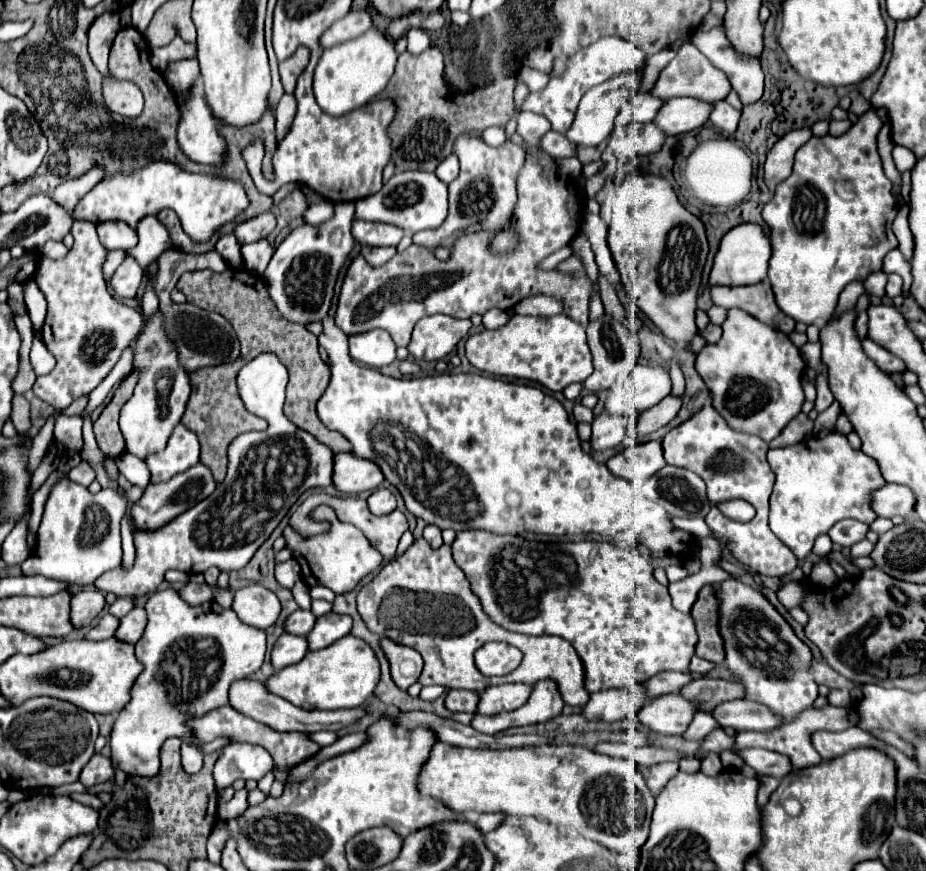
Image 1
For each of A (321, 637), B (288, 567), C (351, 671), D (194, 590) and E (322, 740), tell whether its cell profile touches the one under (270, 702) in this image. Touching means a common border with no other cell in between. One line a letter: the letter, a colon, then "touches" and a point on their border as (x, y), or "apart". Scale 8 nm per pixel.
A: apart
B: apart
C: touches (305, 708)
D: apart
E: touches (321, 730)

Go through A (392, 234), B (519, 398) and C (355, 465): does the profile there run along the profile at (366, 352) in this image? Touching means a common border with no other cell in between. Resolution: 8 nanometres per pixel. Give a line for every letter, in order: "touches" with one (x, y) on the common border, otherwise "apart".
A: apart
B: touches (354, 359)
C: apart

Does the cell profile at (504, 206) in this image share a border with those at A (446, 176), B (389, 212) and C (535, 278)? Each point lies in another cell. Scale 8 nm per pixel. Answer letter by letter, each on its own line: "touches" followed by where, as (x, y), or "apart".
A: touches (458, 166)
B: touches (445, 216)
C: touches (508, 225)

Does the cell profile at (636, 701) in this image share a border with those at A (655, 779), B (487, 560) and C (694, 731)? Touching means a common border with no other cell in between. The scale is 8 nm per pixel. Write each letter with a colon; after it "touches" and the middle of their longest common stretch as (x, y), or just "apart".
A: apart
B: touches (617, 687)
C: apart

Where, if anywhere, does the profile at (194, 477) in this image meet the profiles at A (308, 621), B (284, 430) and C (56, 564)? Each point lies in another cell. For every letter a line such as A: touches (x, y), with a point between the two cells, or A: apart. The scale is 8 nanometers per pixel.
A: apart
B: touches (179, 514)
C: touches (141, 496)

